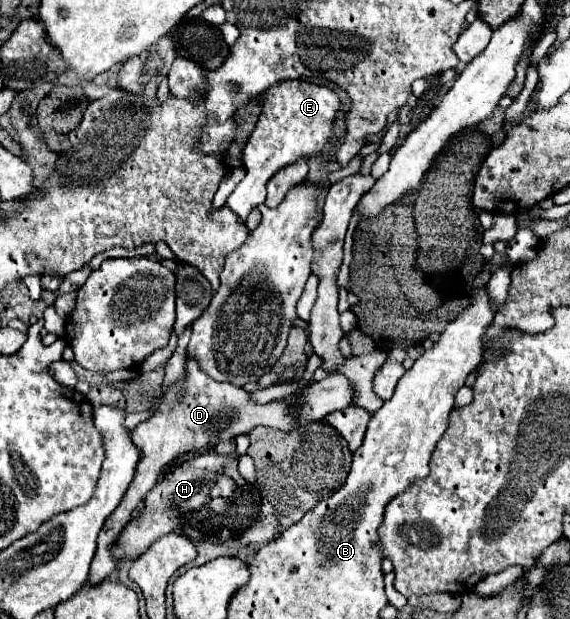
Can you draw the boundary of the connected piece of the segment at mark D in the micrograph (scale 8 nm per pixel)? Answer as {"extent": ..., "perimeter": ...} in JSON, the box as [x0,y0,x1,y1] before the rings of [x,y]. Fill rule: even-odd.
{"extent":[88,360,352,584],"perimeter":[[[188,360],[186,362],[186,380],[182,382],[182,386],[174,384],[168,394],[158,392],[152,402],[158,404],[160,410],[146,424],[140,424],[138,428],[132,430],[132,440],[142,450],[142,460],[136,468],[136,476],[130,484],[128,492],[124,494],[118,508],[108,516],[104,528],[98,534],[98,548],[96,548],[96,556],[90,564],[90,576],[88,576],[90,584],[100,584],[116,570],[116,564],[112,560],[108,546],[112,544],[112,540],[116,540],[116,536],[130,522],[132,512],[136,510],[138,502],[142,502],[146,492],[156,486],[158,474],[162,472],[162,468],[168,462],[172,462],[174,458],[178,458],[186,452],[200,450],[208,444],[214,446],[218,440],[228,440],[232,436],[246,434],[254,426],[270,426],[270,428],[290,432],[294,426],[302,426],[312,420],[322,420],[324,416],[328,416],[340,408],[352,406],[352,384],[348,384],[346,376],[332,374],[332,376],[312,384],[308,388],[308,392],[304,390],[302,396],[296,400],[274,400],[268,404],[254,404],[250,400],[248,392],[244,392],[242,388],[238,388],[230,382],[216,382],[214,378],[208,378],[198,368],[198,364],[194,360]],[[178,388],[184,390],[182,400],[178,400]]]}

